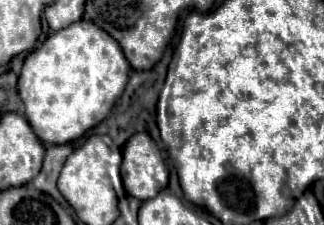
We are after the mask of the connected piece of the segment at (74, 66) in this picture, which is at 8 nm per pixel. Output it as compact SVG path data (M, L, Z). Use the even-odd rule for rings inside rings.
M76 21L52 33L24 59L18 93L26 107L26 119L44 143L64 145L76 141L110 115L126 87L128 73L130 65L108 33L92 21Z

